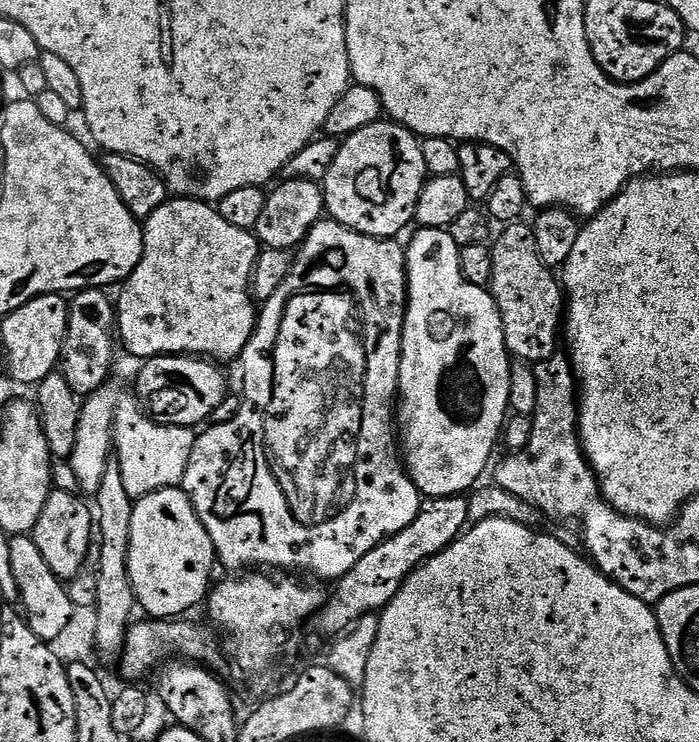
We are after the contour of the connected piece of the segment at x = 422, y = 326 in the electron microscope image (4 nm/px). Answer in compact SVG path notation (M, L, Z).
M421 228L415 229L416 233L412 236L412 241L406 244L406 259L408 261L408 306L404 309L404 329L402 330L402 354L400 355L400 386L398 389L398 432L402 437L401 453L402 459L405 463L405 471L411 477L412 481L415 482L415 486L419 489L421 495L428 498L444 497L444 496L455 496L463 495L470 489L473 489L476 485L476 480L481 476L485 470L492 452L496 448L496 443L499 445L502 440L502 433L506 423L506 417L509 415L510 409L508 407L508 399L510 398L510 370L512 369L512 360L510 359L510 353L506 342L504 341L504 327L502 326L502 318L500 317L500 311L498 306L494 302L491 291L488 288L479 288L474 286L470 282L466 282L466 278L462 274L462 262L460 261L460 247L454 242L454 238L447 230L442 228Z

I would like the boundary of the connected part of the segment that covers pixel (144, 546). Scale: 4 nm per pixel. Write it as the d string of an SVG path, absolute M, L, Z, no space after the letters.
M183 487L163 488L135 501L133 522L130 526L129 580L132 583L135 603L140 608L144 607L149 617L157 620L180 618L188 614L195 604L203 605L213 583L212 567L217 567L217 564L216 547L210 542L210 534L206 534L206 526L202 526Z

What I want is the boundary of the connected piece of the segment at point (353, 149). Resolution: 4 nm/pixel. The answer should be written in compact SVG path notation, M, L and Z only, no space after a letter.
M381 118L375 124L343 139L338 156L322 181L325 211L335 222L361 232L363 236L396 238L408 223L413 223L418 198L428 179L426 162L422 159L422 146L416 133L402 124Z

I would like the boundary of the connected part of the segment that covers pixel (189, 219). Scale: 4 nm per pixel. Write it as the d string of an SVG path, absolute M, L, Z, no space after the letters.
M170 198L165 204L158 206L158 210L154 210L154 214L150 214L148 220L143 221L142 227L144 229L142 258L136 269L128 275L128 279L123 281L122 287L119 289L119 291L121 290L120 302L118 300L119 343L121 345L124 343L125 350L132 356L140 356L139 358L167 354L170 356L195 356L207 358L213 362L225 362L224 360L232 360L235 356L236 359L243 357L244 347L250 342L258 319L258 308L254 303L254 296L250 289L252 288L252 274L256 271L256 260L262 251L260 241L252 232L242 230L238 226L230 226L230 222L226 222L226 218L222 218L220 211L211 203L187 198Z

